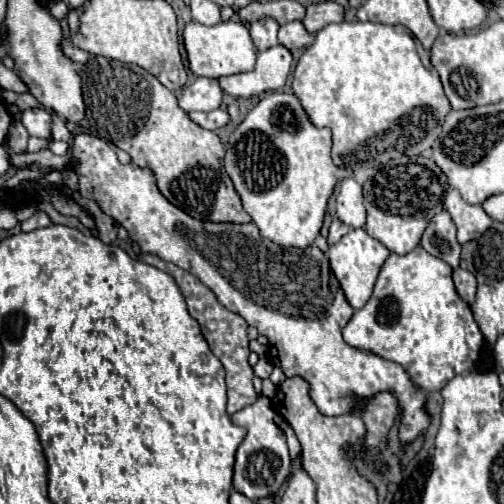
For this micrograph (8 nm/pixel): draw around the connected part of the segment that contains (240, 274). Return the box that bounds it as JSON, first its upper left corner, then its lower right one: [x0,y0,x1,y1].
[72,134,430,444]

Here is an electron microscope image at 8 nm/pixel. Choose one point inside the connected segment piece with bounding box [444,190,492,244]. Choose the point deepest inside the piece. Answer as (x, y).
(470, 219)

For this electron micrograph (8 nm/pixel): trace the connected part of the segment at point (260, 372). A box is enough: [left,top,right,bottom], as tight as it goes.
[253,358,274,379]

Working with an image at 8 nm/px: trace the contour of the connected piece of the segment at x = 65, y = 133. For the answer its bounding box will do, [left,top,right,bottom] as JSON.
[52,114,72,140]

